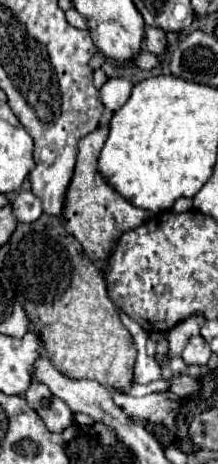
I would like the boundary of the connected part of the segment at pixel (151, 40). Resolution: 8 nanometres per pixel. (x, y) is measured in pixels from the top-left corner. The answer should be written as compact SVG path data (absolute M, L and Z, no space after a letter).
M147 27L147 31L145 31L145 47L147 47L147 51L151 51L155 55L161 55L165 51L165 45L167 45L165 31L155 29L155 27Z

